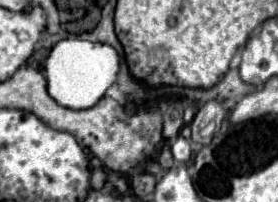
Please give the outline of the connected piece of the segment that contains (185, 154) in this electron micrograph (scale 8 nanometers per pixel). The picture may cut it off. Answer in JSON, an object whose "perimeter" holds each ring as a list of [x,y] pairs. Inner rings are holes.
{"perimeter":[[[177,137],[171,145],[171,151],[173,151],[173,157],[177,163],[187,163],[191,159],[191,141],[185,139],[185,137]]]}

